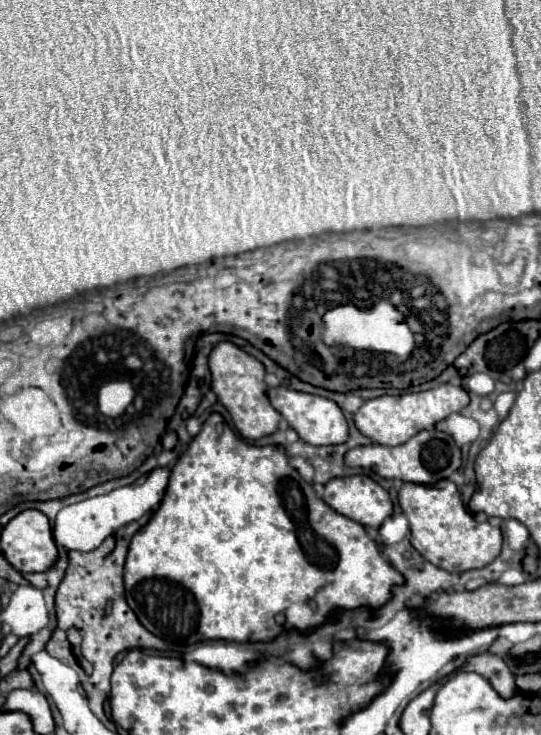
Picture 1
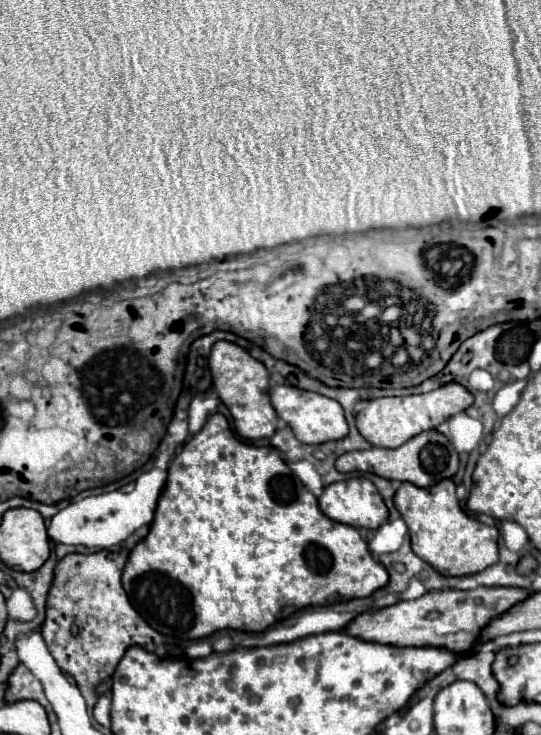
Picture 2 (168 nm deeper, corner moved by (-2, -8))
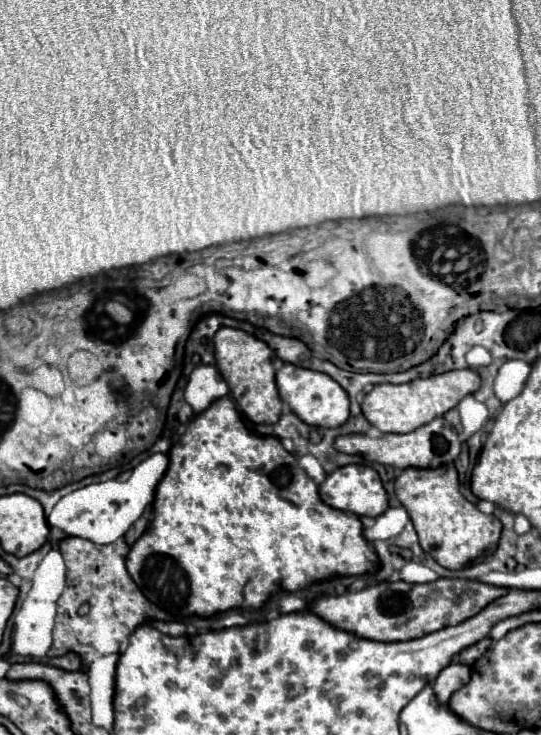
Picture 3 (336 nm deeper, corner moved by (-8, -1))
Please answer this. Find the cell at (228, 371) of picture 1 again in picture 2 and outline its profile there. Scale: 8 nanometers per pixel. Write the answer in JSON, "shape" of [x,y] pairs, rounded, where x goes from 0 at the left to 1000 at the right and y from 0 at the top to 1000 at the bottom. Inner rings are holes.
{"shape":[[[401,464],[386,483],[386,502],[394,513],[394,527],[405,543],[420,551],[438,589],[460,600],[501,595],[512,584],[516,567],[497,546],[497,505],[490,502],[490,497],[468,488],[442,469],[423,464]]]}

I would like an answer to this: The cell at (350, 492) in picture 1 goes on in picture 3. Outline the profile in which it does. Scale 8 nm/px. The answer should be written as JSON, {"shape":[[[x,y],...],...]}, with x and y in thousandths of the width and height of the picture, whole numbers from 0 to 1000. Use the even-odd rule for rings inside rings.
{"shape":[[[649,631],[649,634],[623,637],[590,661],[590,675],[612,691],[623,691],[623,694],[634,694],[634,697],[649,697],[649,699],[660,699],[660,702],[689,702],[689,705],[697,705],[719,691],[715,669],[712,669],[712,664],[704,659],[701,645],[689,637],[682,637],[682,634]]]}

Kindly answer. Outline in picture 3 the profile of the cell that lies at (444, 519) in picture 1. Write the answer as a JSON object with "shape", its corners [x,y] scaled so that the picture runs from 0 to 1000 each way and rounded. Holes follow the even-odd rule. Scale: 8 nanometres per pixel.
{"shape":[[[841,634],[815,637],[752,637],[730,653],[730,672],[756,697],[756,705],[774,727],[774,740],[786,754],[804,759],[819,773],[848,776],[860,767],[882,762],[904,743],[919,746],[926,729],[926,710],[915,702],[900,702],[863,683],[848,669],[848,653]]]}

